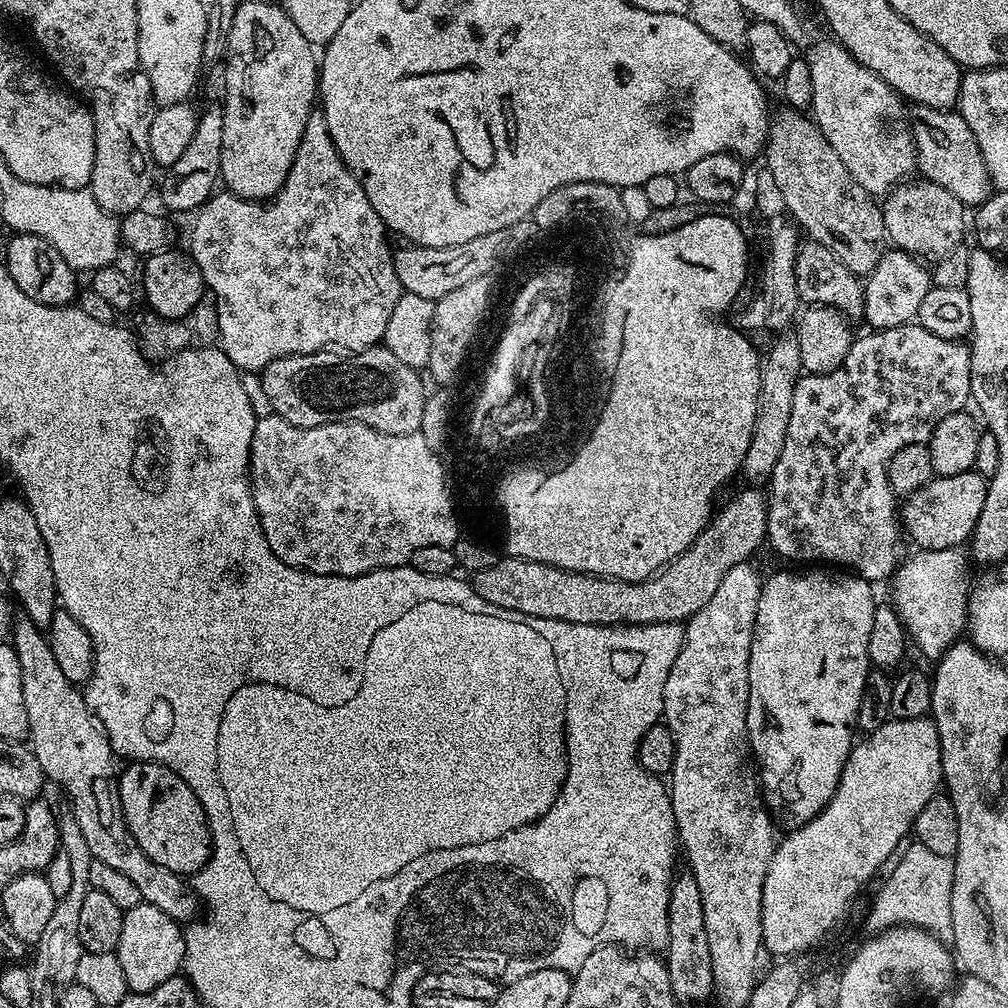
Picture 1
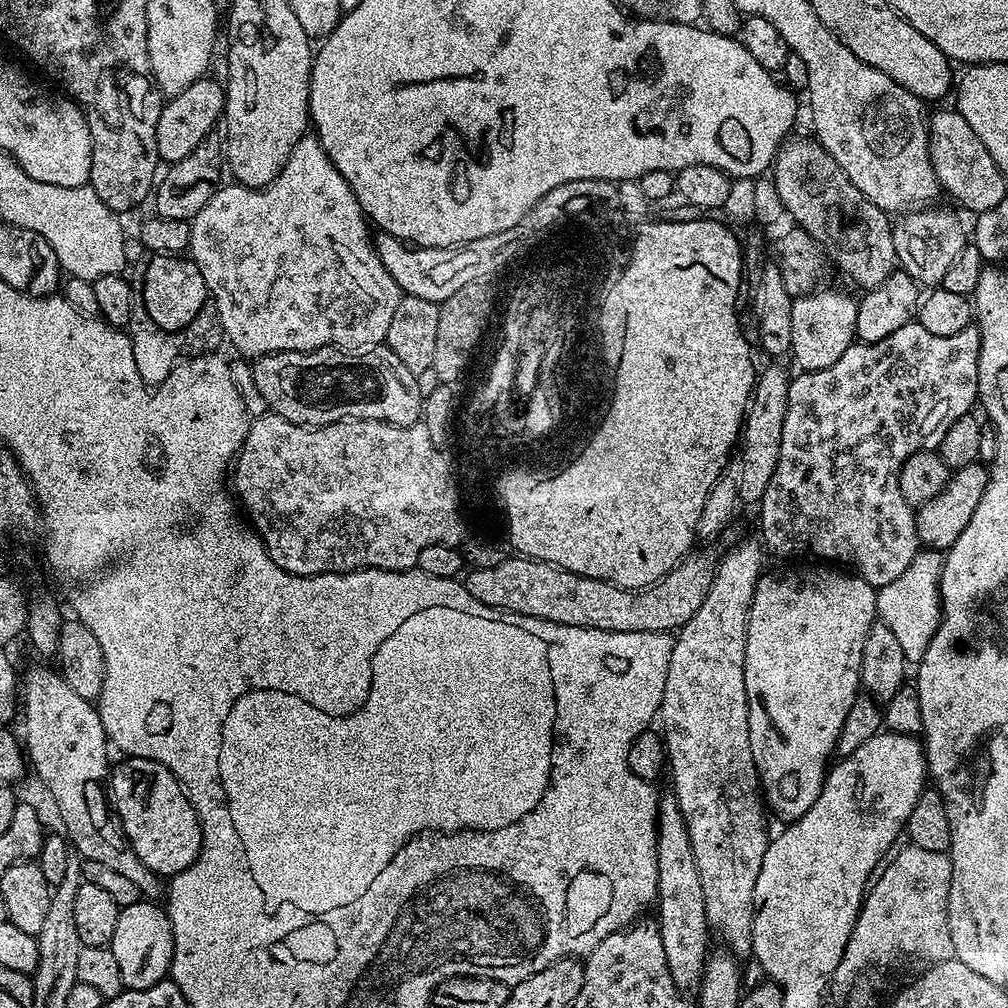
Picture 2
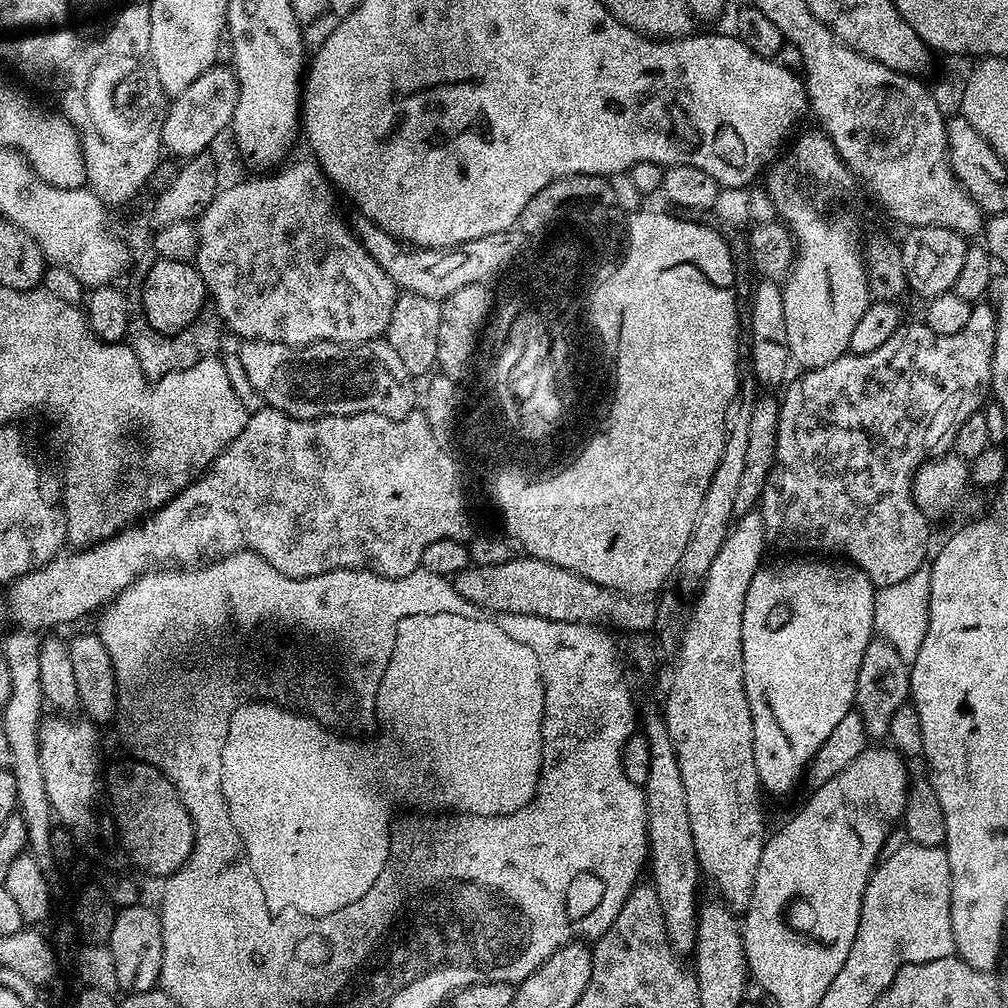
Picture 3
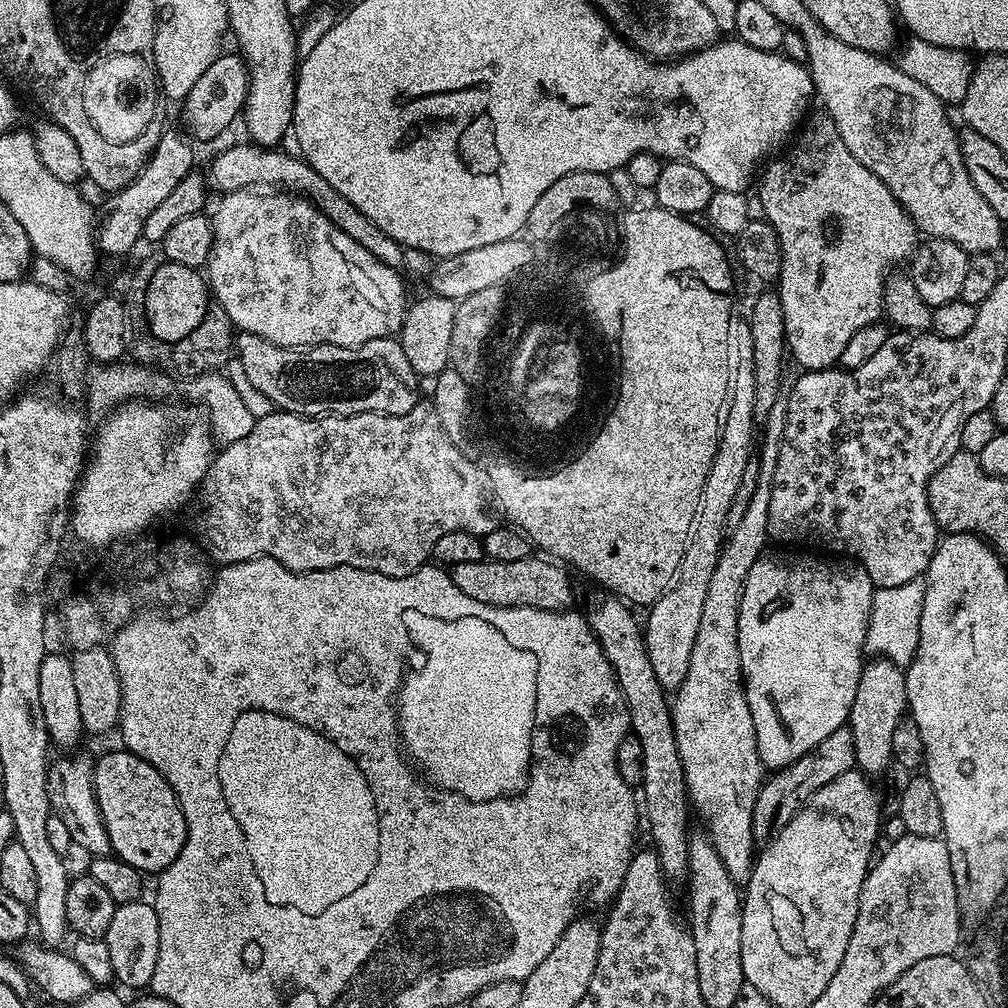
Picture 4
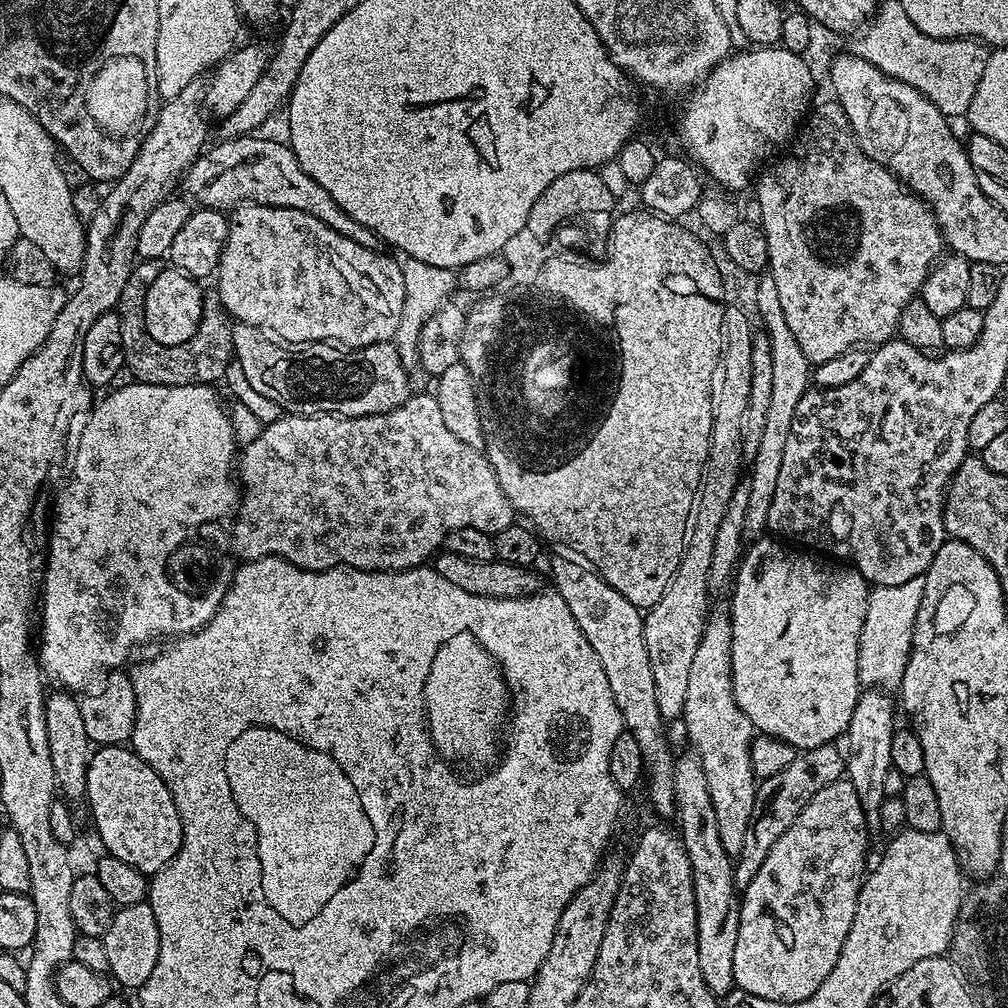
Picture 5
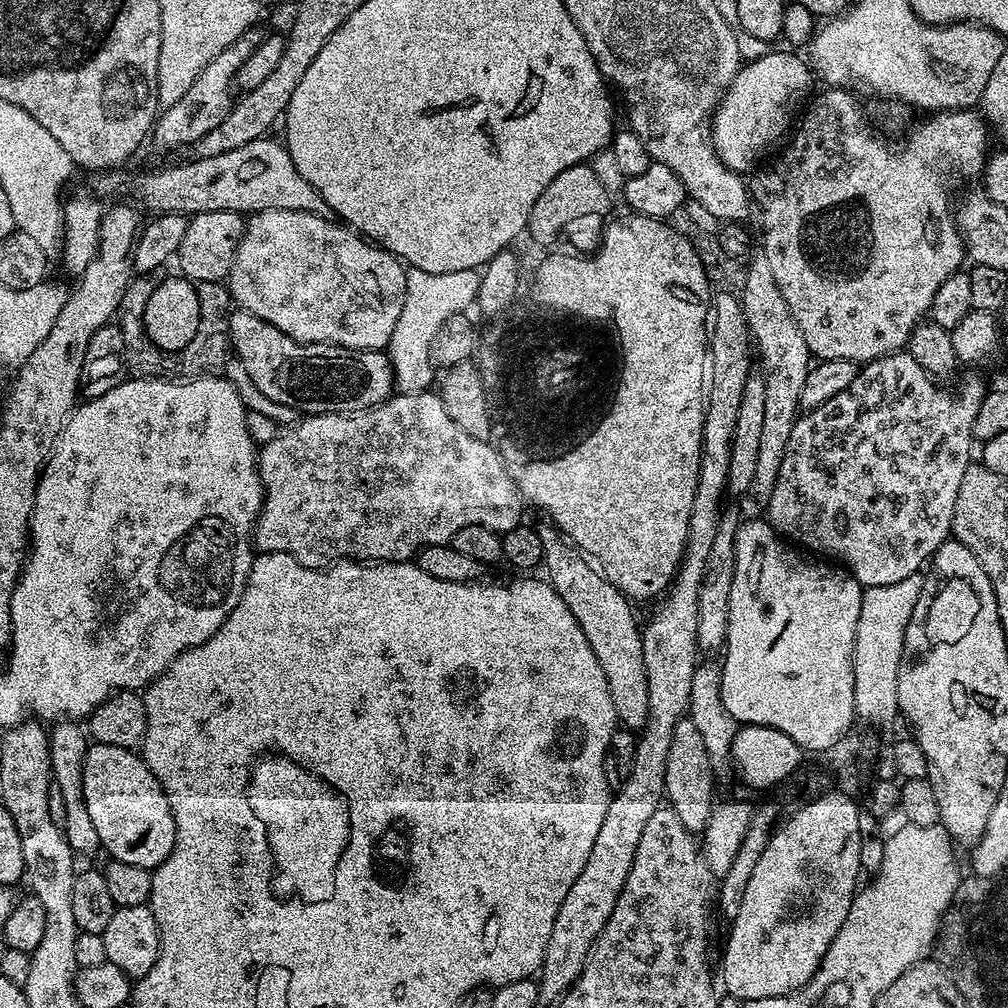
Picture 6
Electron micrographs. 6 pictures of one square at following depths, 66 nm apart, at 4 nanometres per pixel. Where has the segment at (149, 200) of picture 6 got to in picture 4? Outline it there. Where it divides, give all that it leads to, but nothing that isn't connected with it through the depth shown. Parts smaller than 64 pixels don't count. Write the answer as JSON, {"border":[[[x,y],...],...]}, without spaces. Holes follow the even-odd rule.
{"border":[[[243,143],[218,153],[212,160],[212,169],[207,169],[206,179],[215,191],[217,188],[217,193],[237,192],[243,188],[250,188],[279,190],[302,196],[323,216],[330,218],[330,222],[334,222],[334,226],[338,226],[342,234],[350,234],[350,238],[354,238],[354,242],[358,242],[358,246],[362,246],[366,254],[374,254],[378,262],[391,268],[397,270],[404,268],[404,248],[401,244],[390,238],[390,234],[378,230],[378,226],[374,226],[374,222],[370,222],[370,218],[366,218],[362,210],[358,210],[347,198],[342,198],[342,194],[338,194],[338,190],[334,190],[334,186],[330,186],[330,182],[326,182],[326,178],[322,178],[322,174],[318,174],[318,170],[311,168],[303,158],[296,154],[291,156],[288,152],[279,152],[281,149],[276,146],[261,148],[259,144]]]}

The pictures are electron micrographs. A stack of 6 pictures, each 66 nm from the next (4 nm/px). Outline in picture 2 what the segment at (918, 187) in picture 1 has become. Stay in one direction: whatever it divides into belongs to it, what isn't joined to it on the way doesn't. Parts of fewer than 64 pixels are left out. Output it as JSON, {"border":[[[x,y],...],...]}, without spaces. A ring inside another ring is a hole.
{"border":[[[925,206],[907,211],[895,221],[892,229],[896,263],[920,286],[943,285],[946,270],[950,270],[950,262],[962,254],[965,244],[970,240],[966,228],[964,232],[963,222],[950,209],[936,207],[940,206]]]}

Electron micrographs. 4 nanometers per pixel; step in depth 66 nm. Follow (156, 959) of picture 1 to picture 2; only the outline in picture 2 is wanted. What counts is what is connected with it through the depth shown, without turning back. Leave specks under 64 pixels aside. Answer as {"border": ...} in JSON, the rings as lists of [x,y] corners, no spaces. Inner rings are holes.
{"border":[[[141,898],[137,904],[121,908],[110,947],[118,962],[125,989],[146,990],[154,986],[172,970],[174,936],[167,911],[148,898]]]}

